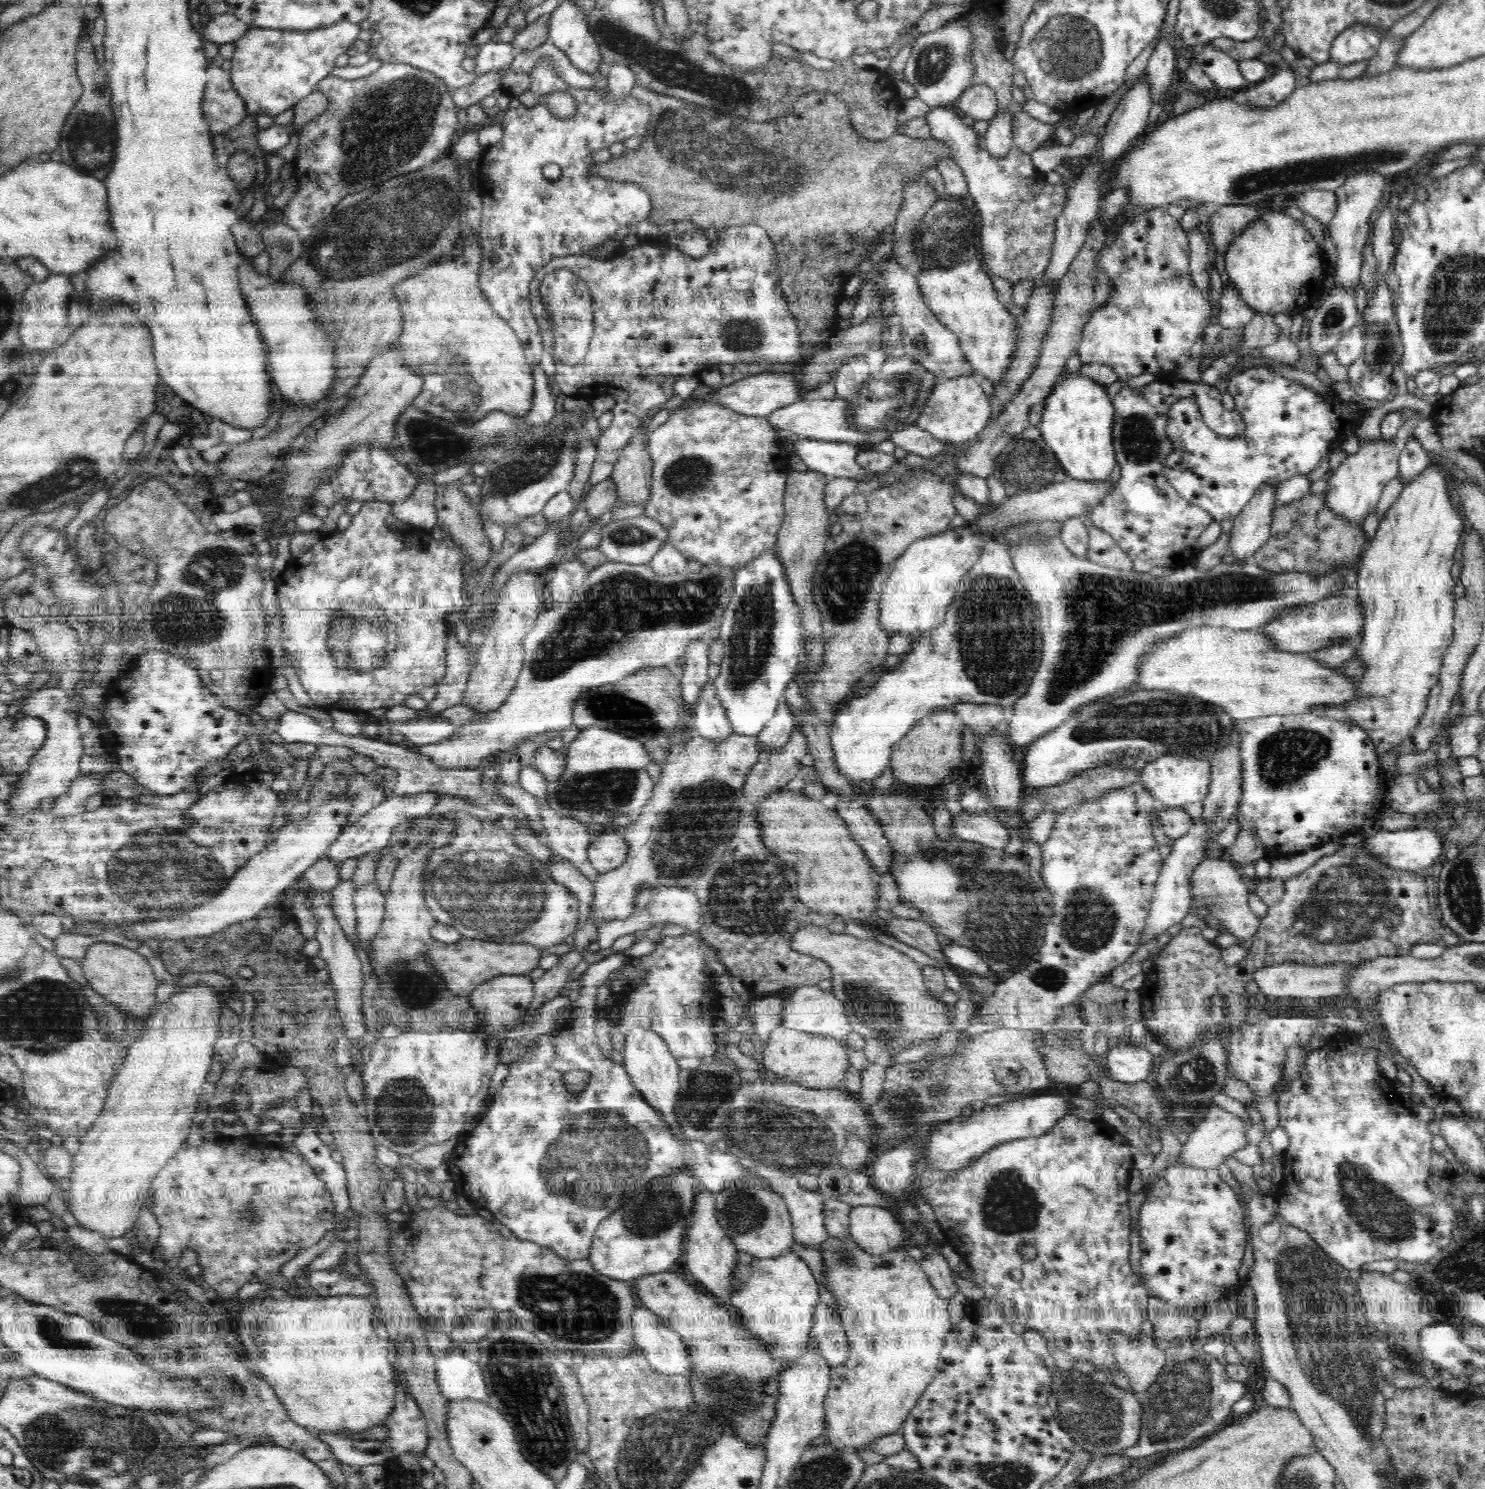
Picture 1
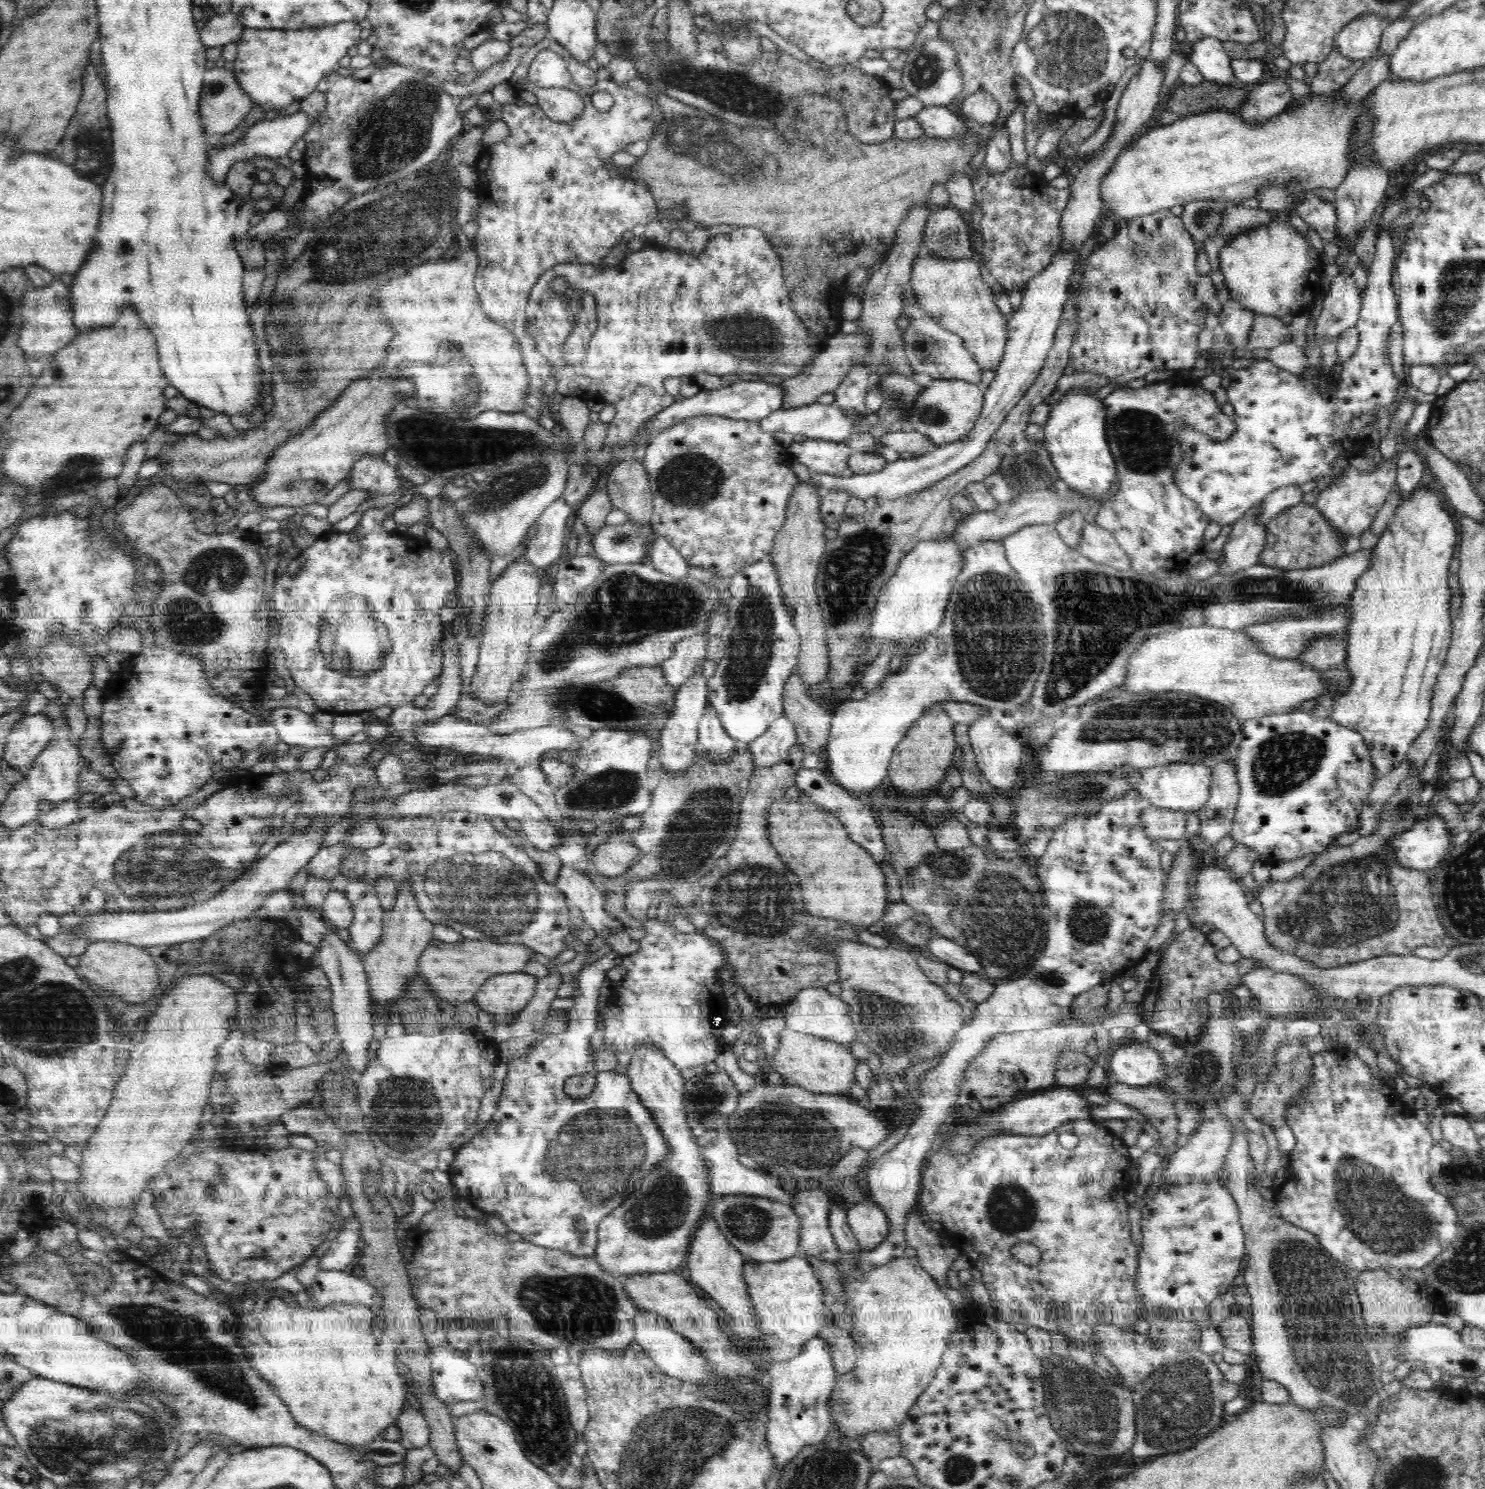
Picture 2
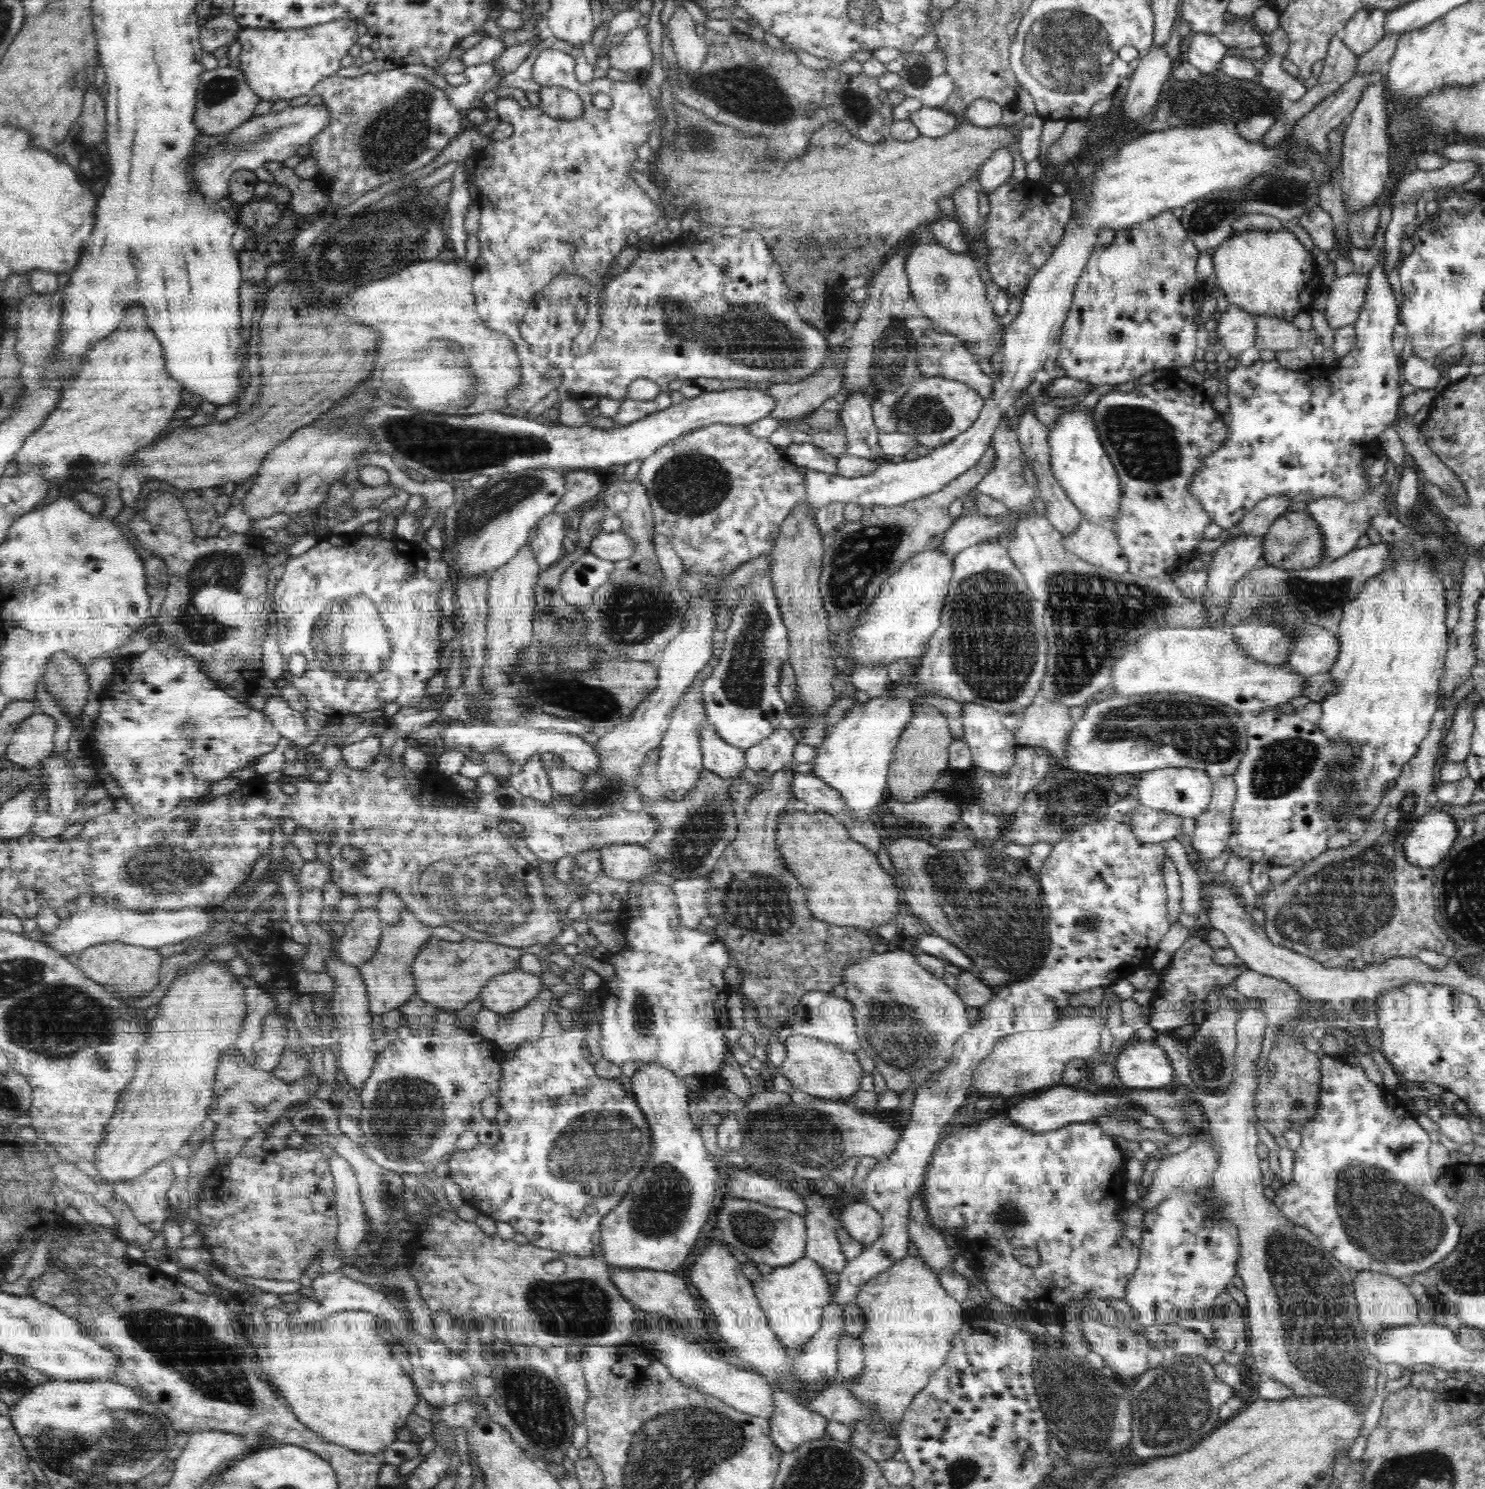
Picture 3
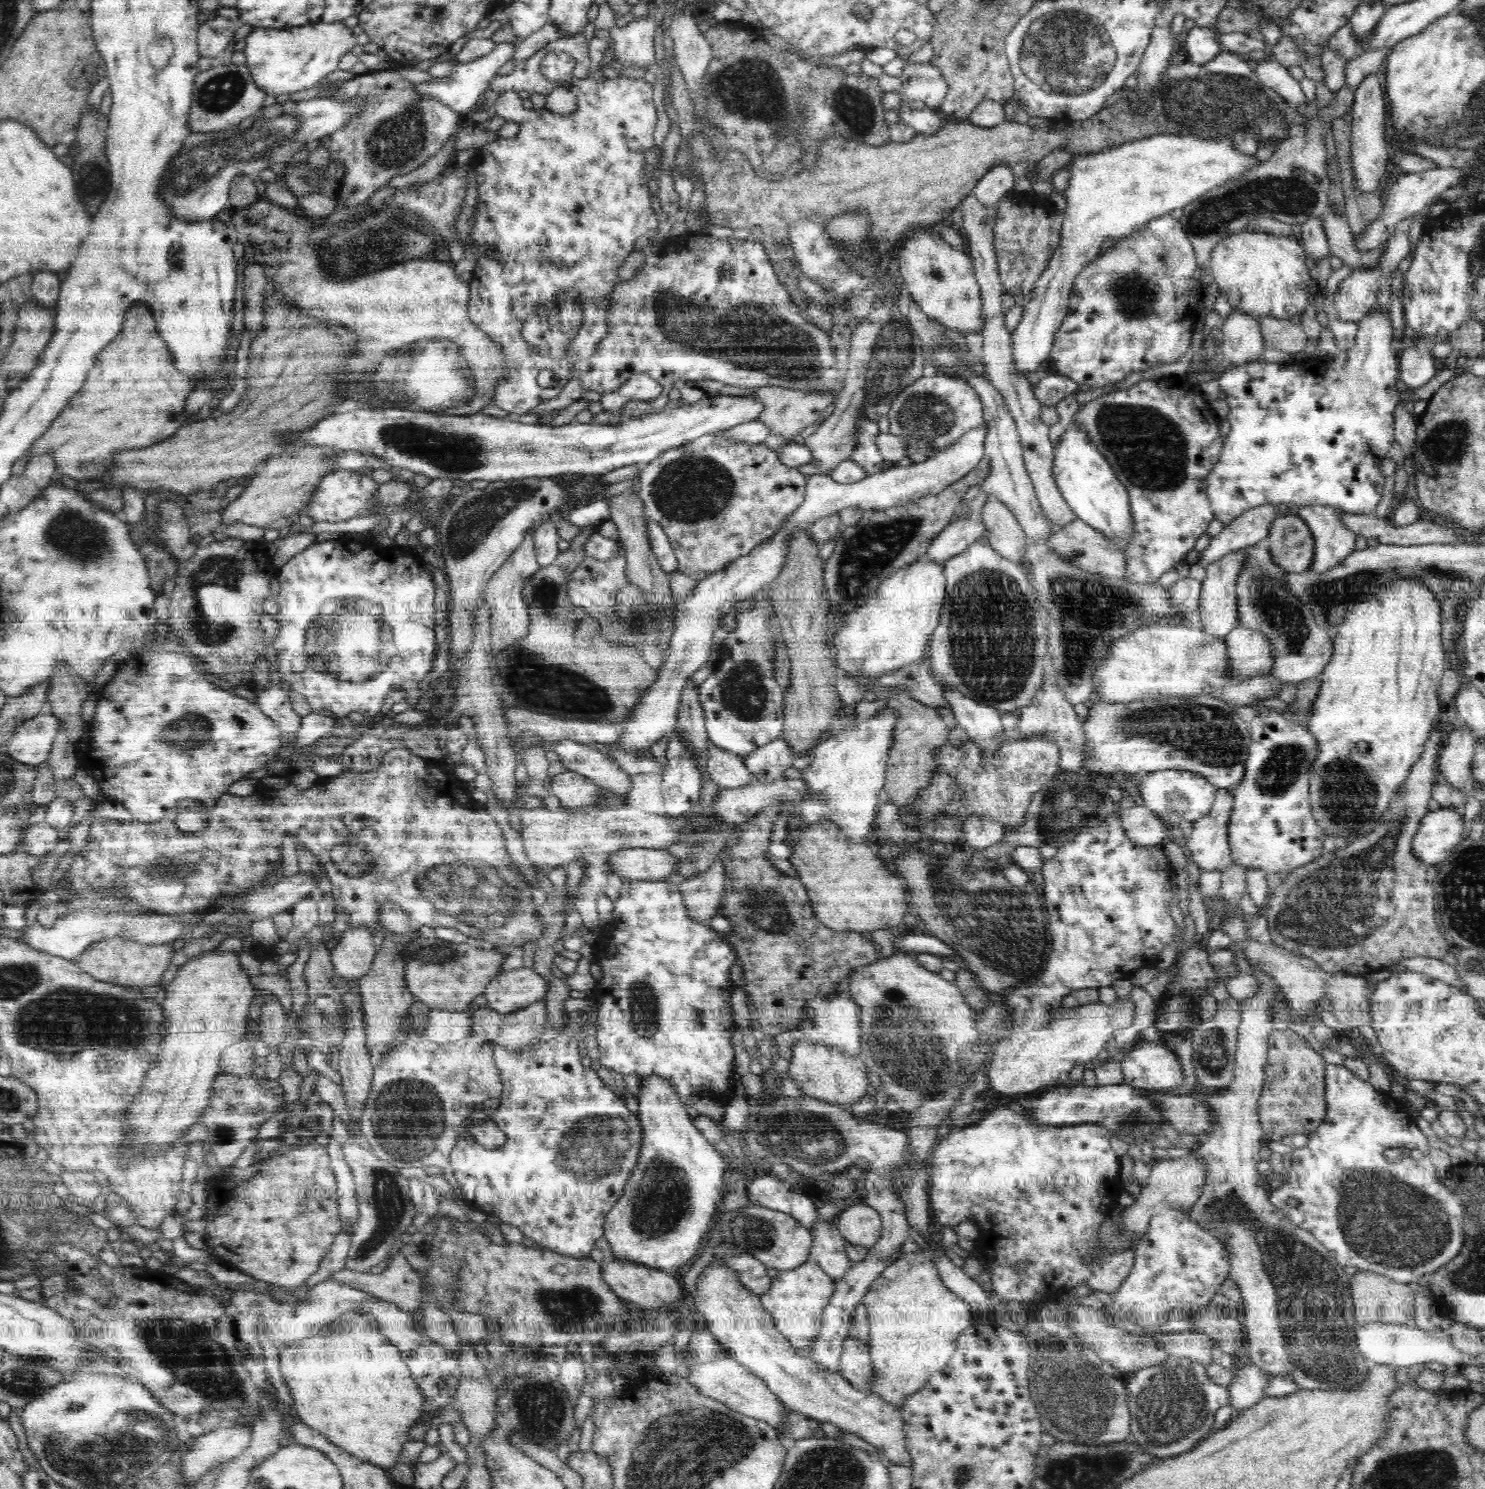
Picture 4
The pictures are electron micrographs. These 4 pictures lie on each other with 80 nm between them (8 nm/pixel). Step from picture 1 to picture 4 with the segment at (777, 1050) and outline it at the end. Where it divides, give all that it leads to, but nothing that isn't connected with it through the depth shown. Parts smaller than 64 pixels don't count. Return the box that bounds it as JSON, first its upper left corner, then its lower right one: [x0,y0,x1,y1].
[788,1039,868,1109]

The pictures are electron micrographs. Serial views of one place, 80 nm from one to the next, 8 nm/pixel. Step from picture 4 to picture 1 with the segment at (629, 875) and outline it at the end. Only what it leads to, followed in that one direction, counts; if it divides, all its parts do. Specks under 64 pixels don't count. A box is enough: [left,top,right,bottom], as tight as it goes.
[588,830,628,873]

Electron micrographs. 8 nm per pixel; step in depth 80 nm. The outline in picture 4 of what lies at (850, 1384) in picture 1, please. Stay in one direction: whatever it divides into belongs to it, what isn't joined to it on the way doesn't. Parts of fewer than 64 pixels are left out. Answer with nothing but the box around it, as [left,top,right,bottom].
[861,1252,973,1410]

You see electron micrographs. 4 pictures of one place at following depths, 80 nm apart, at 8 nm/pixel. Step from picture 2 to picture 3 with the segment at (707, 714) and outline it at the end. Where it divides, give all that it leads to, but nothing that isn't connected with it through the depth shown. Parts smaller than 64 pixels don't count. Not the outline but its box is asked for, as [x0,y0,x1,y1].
[700,720,745,778]

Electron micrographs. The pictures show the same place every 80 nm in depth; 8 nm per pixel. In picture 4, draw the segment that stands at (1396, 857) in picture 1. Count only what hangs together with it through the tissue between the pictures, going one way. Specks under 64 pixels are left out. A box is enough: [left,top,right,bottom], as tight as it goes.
[1412,807,1464,864]

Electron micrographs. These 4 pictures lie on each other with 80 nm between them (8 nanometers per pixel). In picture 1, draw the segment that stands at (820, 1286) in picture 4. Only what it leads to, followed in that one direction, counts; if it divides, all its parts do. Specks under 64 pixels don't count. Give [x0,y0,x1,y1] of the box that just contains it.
[731,1253,820,1359]

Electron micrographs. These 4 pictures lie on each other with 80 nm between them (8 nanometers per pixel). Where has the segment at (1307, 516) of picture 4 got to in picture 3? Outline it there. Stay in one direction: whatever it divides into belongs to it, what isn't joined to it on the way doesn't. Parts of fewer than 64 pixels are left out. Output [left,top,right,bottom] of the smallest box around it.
[1306,479,1393,564]

